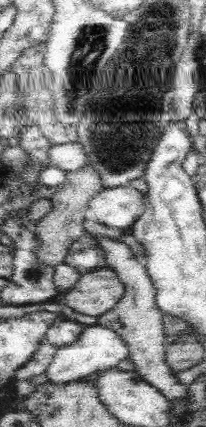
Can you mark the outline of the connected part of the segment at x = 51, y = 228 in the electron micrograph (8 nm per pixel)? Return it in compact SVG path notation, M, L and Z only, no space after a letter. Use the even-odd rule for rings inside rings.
M87 162L81 170L66 173L66 179L59 190L49 198L52 201L52 211L33 227L40 244L37 248L39 262L50 266L64 263L64 258L69 253L72 244L82 238L86 232L83 223L89 216L90 200L104 188L102 179L99 178L98 172L90 162Z

